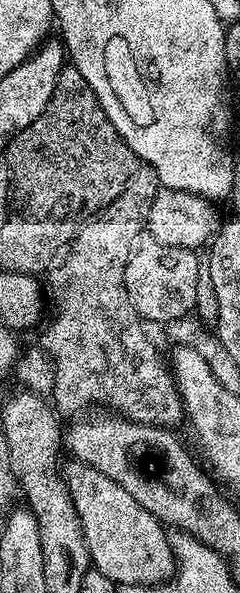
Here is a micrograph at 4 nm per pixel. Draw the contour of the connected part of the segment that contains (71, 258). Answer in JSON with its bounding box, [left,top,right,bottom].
[42,163,182,426]

